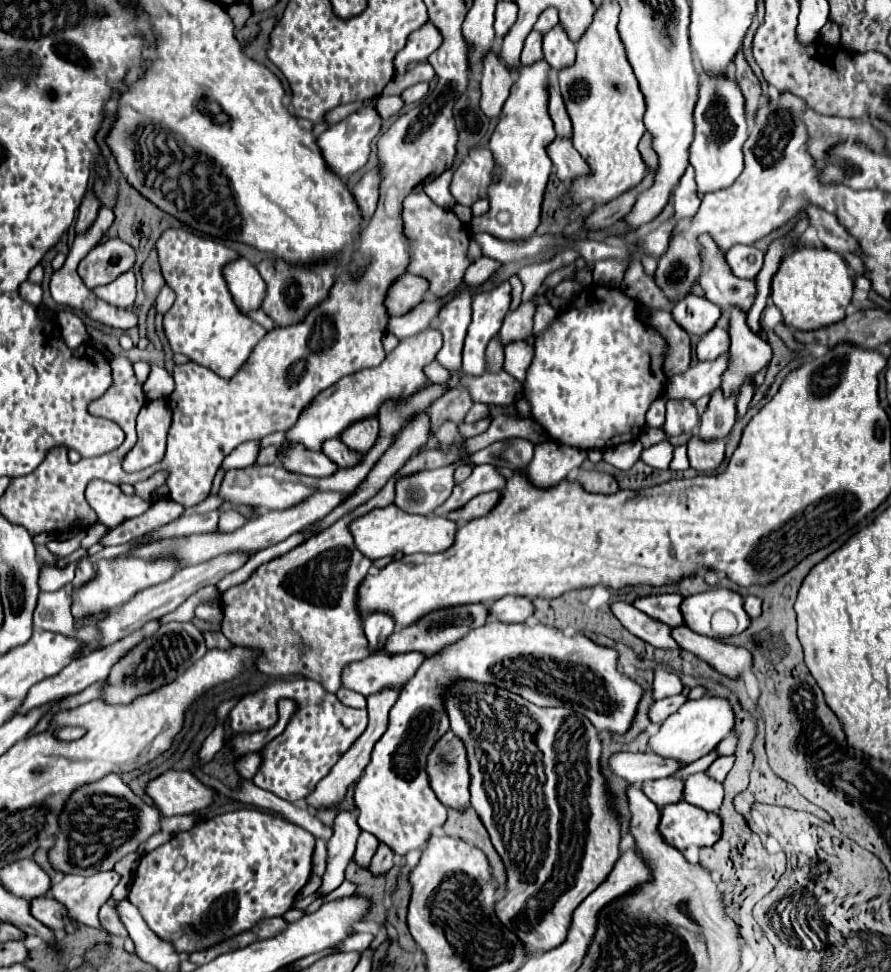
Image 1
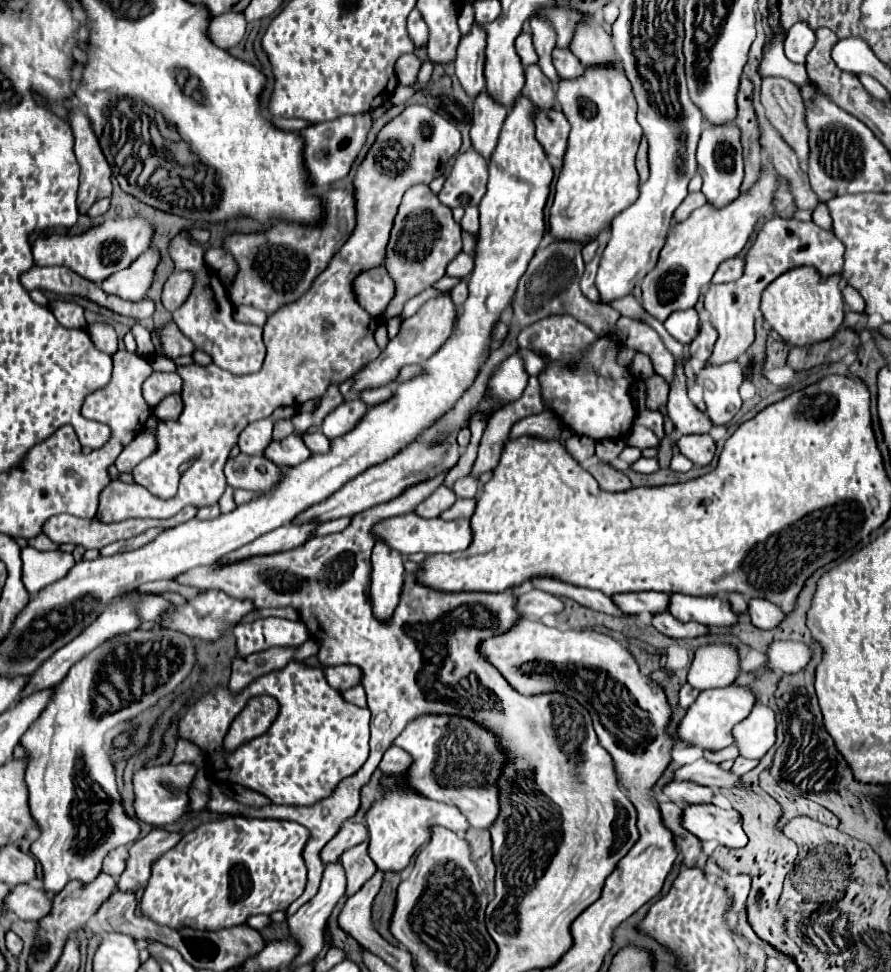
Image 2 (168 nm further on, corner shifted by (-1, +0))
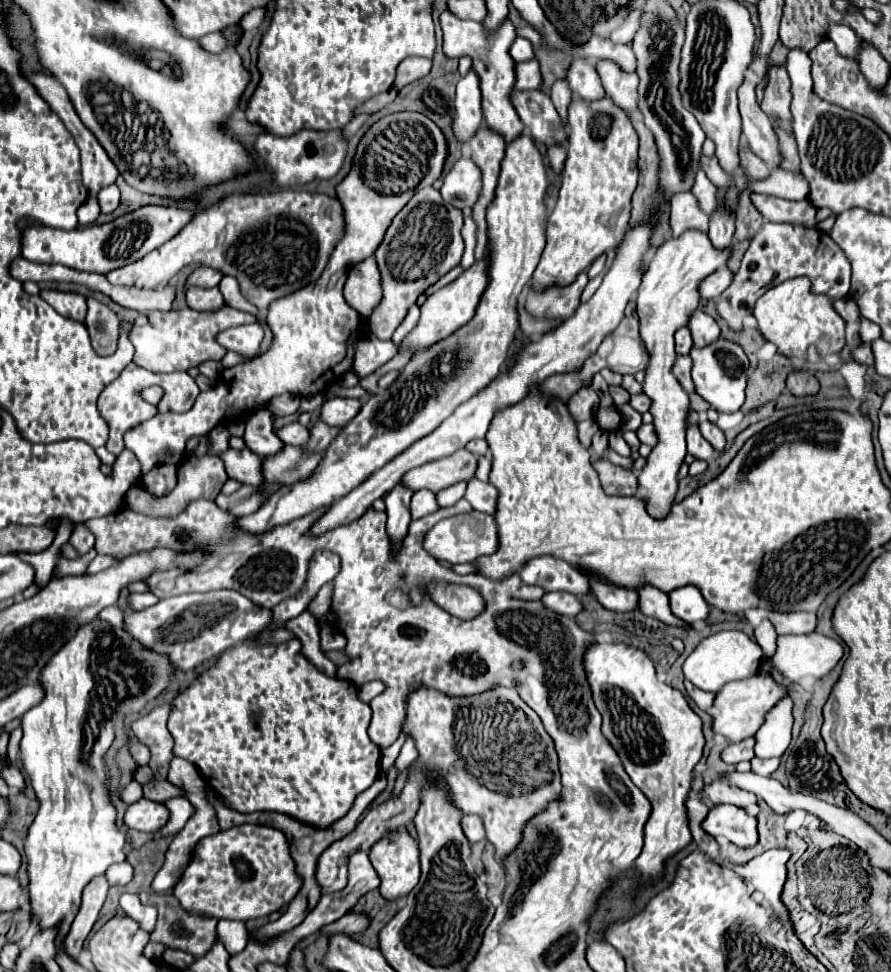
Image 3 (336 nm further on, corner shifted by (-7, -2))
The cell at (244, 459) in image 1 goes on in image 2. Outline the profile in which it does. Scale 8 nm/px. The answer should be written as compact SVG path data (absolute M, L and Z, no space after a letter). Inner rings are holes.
M282 407L282 409L276 409L268 419L250 423L240 433L240 441L238 441L240 451L246 453L246 455L264 455L266 447L272 441L274 423L280 421L280 419L290 419L292 415L294 415L294 407Z

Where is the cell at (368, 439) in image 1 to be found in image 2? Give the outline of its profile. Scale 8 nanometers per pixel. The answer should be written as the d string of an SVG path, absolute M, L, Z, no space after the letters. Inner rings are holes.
M344 401L340 407L336 407L326 419L324 419L324 425L322 425L322 433L328 437L328 439L338 439L346 433L350 433L358 423L360 419L366 415L368 407L364 401Z

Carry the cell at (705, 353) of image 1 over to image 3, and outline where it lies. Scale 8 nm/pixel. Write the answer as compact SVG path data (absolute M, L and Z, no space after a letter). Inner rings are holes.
M696 309L696 311L690 315L686 327L688 327L690 333L692 333L694 347L706 347L708 343L712 343L714 339L720 337L720 327L718 327L718 323L716 323L710 315L706 315L704 311L700 311L700 309Z

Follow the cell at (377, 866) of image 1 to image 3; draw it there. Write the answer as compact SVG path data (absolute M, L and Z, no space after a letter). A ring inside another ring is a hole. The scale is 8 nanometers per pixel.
M346 913L342 919L334 921L332 925L324 926L320 931L327 935L335 933L362 933L366 927L368 927L368 917L366 915Z

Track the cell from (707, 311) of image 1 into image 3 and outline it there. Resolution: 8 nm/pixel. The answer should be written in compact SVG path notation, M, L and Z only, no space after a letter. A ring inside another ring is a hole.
M682 327L680 331L676 331L676 353L678 355L688 355L692 349L692 337L688 327Z

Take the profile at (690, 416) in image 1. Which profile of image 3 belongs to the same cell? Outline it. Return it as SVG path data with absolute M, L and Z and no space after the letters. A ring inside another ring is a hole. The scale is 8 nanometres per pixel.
M702 421L702 423L698 423L698 427L700 427L702 435L706 437L706 441L712 443L714 451L724 451L724 445L726 445L724 433L722 433L714 423L710 423L710 421Z

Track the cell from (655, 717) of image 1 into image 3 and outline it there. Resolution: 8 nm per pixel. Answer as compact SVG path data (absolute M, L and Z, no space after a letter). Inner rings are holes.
M688 679L684 681L684 685L686 685L686 691L688 691L688 695L690 695L690 699L700 707L700 709L704 709L704 711L708 711L710 707L712 707L712 703L714 703L714 697L716 697L716 693L706 693L706 691L702 691L702 689L696 689Z

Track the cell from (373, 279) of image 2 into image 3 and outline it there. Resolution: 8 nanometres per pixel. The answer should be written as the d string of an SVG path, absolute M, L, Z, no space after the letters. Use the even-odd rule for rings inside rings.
M368 257L348 269L346 279L346 301L362 317L368 317L376 303L380 303L380 271L374 257Z

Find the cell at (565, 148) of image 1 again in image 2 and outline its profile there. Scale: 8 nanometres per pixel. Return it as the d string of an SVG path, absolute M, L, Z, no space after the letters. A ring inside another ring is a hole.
M538 109L534 123L536 123L536 139L544 147L546 155L550 159L562 161L566 155L570 133L570 123L566 121L564 113L560 109L552 109L552 113L542 113L542 109Z

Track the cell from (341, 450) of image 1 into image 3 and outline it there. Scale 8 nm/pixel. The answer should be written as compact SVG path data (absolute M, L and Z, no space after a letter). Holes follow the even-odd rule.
M300 423L284 425L276 431L276 435L282 443L290 443L290 445L306 445L308 443L308 429Z

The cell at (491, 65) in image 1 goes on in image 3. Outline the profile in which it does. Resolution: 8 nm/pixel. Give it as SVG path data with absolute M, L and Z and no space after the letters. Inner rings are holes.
M482 127L474 139L470 139L470 153L472 161L482 171L482 189L476 205L472 207L472 219L478 225L478 243L476 243L476 259L482 259L488 247L488 225L486 225L486 209L488 203L494 201L494 189L498 185L500 161L504 157L504 139L494 131Z

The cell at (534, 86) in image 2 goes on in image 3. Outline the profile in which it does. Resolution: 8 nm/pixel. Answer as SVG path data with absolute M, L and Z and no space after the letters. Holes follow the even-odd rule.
M536 59L516 63L516 89L540 89L540 67Z

